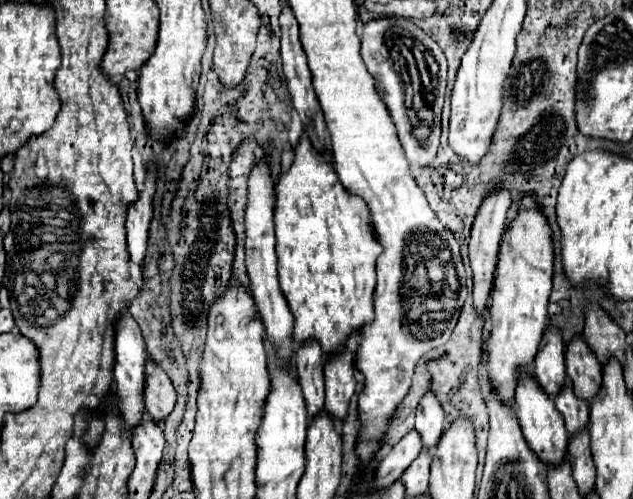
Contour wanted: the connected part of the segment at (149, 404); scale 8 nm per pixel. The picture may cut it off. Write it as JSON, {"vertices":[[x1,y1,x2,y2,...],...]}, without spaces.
{"vertices":[[147,359,147,385,145,385,145,409,151,419,165,419,175,405,175,389,171,379,155,365,155,361]]}

